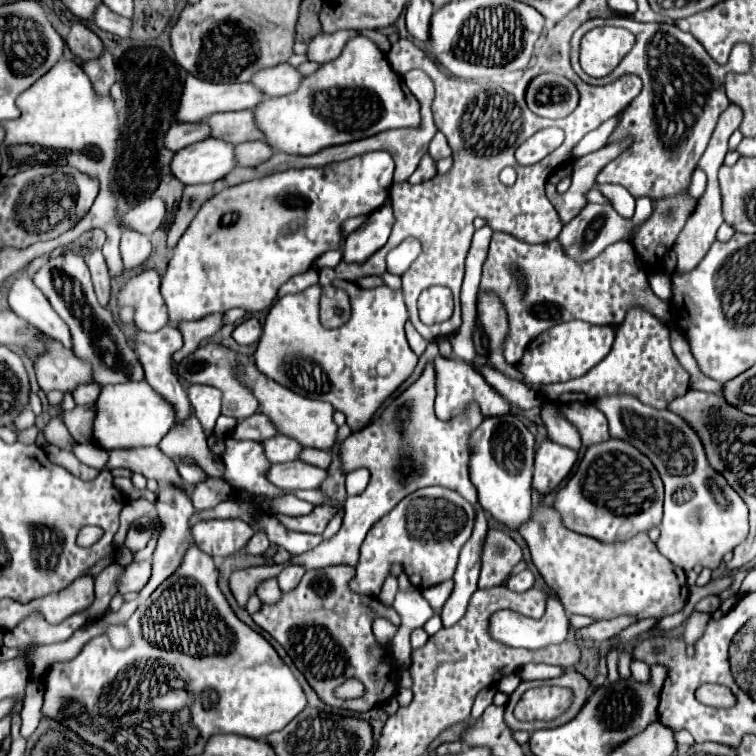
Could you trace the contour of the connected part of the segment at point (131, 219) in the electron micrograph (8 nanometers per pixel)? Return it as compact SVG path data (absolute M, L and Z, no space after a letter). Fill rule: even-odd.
M152 197L148 201L136 205L134 209L130 209L126 215L122 215L120 227L138 231L142 235L152 235L164 221L164 213L166 213L164 201L160 201L158 197Z

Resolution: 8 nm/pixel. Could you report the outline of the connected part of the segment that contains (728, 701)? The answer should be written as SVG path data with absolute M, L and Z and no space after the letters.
M708 683L702 685L696 691L696 699L700 699L704 705L712 705L712 707L734 707L736 705L736 697L734 693L718 683Z

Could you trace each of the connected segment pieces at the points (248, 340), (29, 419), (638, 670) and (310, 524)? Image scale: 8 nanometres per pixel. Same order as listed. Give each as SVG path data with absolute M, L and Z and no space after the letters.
M256 317L246 319L244 323L240 323L240 325L232 331L234 341L240 343L240 345L254 345L254 343L258 343L260 335L262 335L262 325L260 325L260 321L258 321Z
M24 409L16 418L15 427L18 431L25 430L35 425L35 415L30 409Z
M632 661L632 677L638 681L638 679L644 679L648 681L650 679L650 667L642 661Z
M318 505L314 507L312 513L304 515L304 517L284 517L284 515L278 515L280 523L286 527L286 529L292 529L292 531L300 531L300 533L322 533L328 525L328 521L338 513L340 509L338 507L332 507L332 505Z

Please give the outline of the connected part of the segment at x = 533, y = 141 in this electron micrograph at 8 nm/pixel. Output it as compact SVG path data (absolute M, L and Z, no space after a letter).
M548 127L538 133L534 133L530 139L526 139L518 149L516 149L516 161L520 165L532 165L546 155L550 155L556 147L560 147L564 139L564 131L558 127Z

